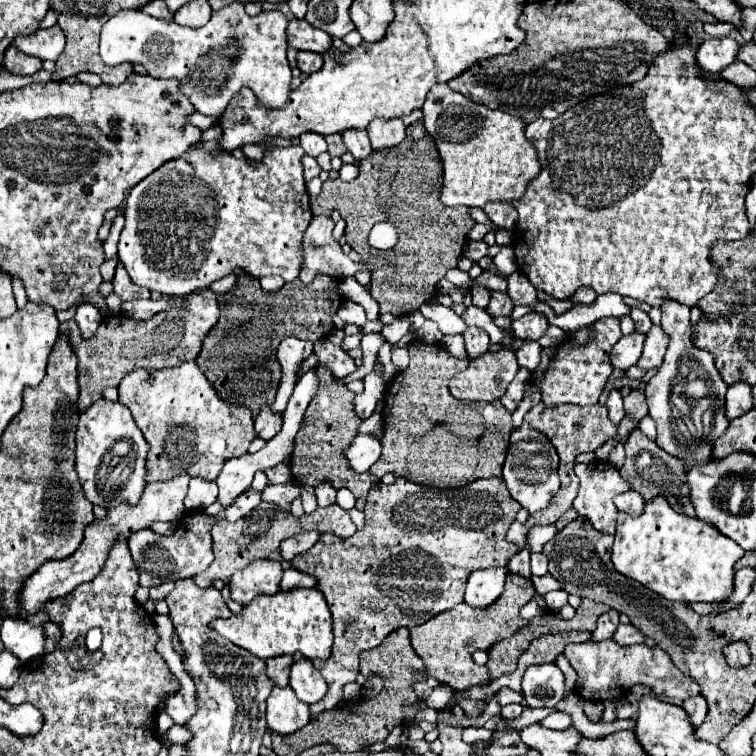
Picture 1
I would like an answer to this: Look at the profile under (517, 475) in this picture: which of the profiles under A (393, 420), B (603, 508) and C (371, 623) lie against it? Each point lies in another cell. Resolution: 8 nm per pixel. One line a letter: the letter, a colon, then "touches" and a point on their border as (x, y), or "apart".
A: touches (506, 452)
B: apart
C: touches (510, 493)

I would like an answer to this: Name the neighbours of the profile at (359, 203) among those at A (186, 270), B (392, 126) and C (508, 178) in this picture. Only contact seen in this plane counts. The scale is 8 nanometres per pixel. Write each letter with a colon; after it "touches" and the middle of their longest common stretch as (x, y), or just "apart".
A: touches (310, 208)
B: touches (395, 145)
C: touches (442, 176)

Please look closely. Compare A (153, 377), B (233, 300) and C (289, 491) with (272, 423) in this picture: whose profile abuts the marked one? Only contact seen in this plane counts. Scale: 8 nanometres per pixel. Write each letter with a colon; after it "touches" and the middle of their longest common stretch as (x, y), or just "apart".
A: touches (254, 428)
B: touches (261, 409)
C: apart

